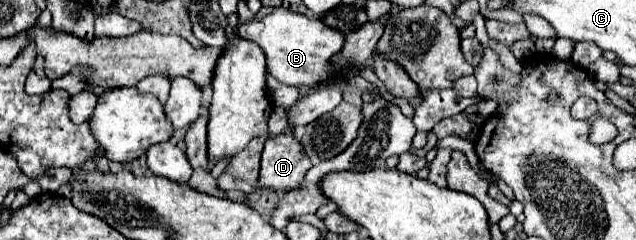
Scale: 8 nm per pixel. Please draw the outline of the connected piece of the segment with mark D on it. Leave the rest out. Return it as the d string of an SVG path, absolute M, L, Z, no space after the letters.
M293 132L267 138L261 154L259 184L261 188L283 194L295 188L311 166L311 160L303 154L303 146Z

